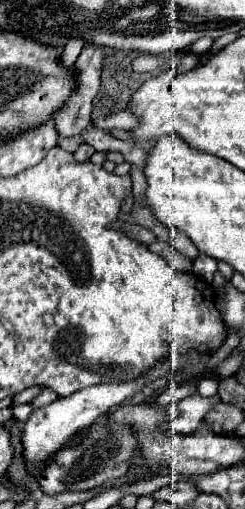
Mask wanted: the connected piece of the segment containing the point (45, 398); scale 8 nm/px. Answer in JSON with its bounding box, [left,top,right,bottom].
[31,388,59,408]

